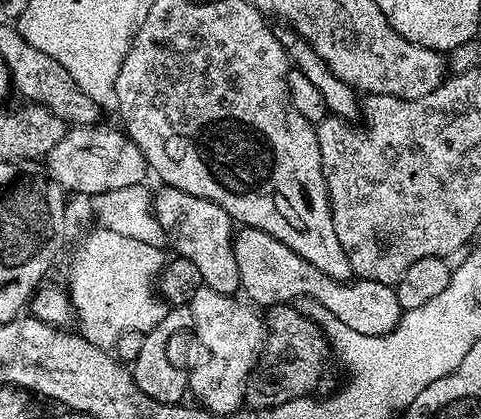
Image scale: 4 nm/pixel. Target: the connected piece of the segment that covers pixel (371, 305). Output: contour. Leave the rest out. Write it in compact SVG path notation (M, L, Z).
M244 226L236 229L233 253L235 266L239 266L240 291L245 292L244 299L254 305L288 304L298 298L314 300L325 306L349 329L354 329L355 334L368 336L391 334L395 326L399 326L403 310L399 306L394 285L356 278L350 281L332 280L327 278L327 274L323 274L323 270L315 270L311 262L299 258L295 250L271 238L271 234Z

